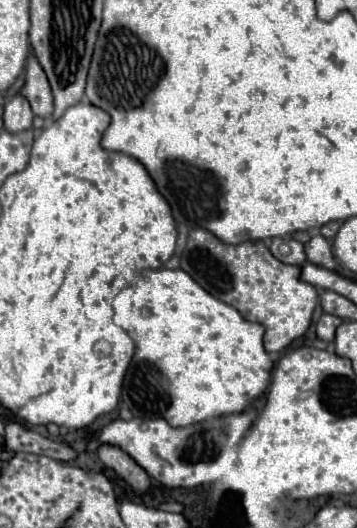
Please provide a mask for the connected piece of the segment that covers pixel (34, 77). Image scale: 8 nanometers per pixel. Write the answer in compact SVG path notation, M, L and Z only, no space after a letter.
M29 53L29 61L27 61L27 69L25 69L25 83L19 91L21 97L25 97L33 109L35 115L39 117L51 117L53 113L53 95L51 95L51 87L47 81L47 75L43 71L43 67L39 65L35 53Z

